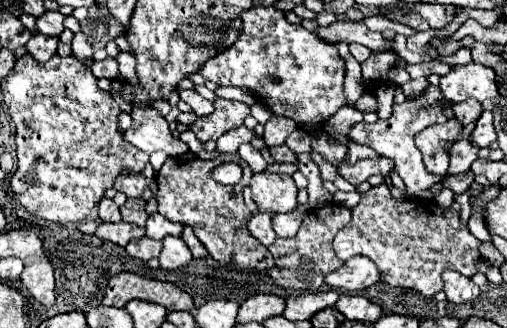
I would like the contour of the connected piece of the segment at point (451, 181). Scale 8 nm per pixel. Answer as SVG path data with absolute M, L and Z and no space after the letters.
M468 171L468 173L460 173L460 175L446 175L442 181L440 181L440 185L444 187L444 189L450 189L450 191L454 191L454 195L462 195L464 191L470 191L470 185L474 183L474 173L472 171Z

